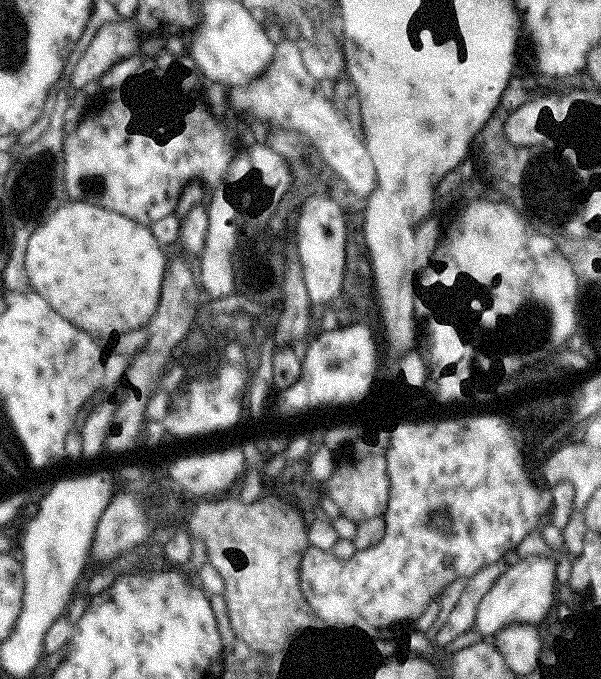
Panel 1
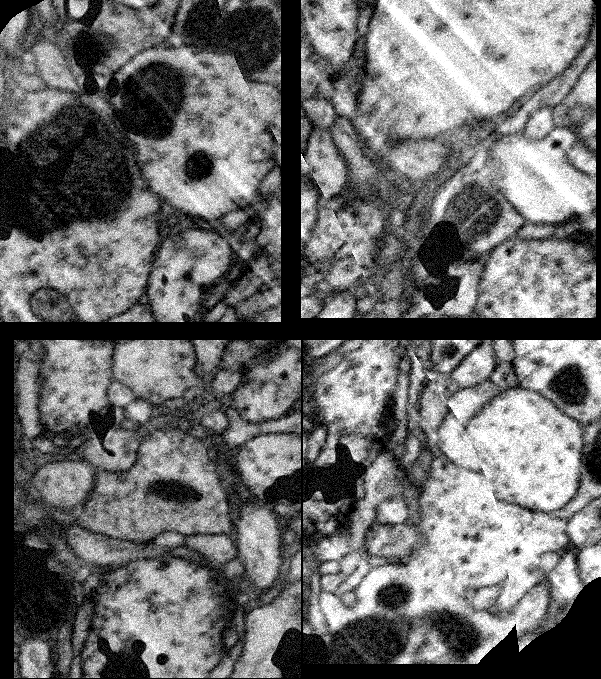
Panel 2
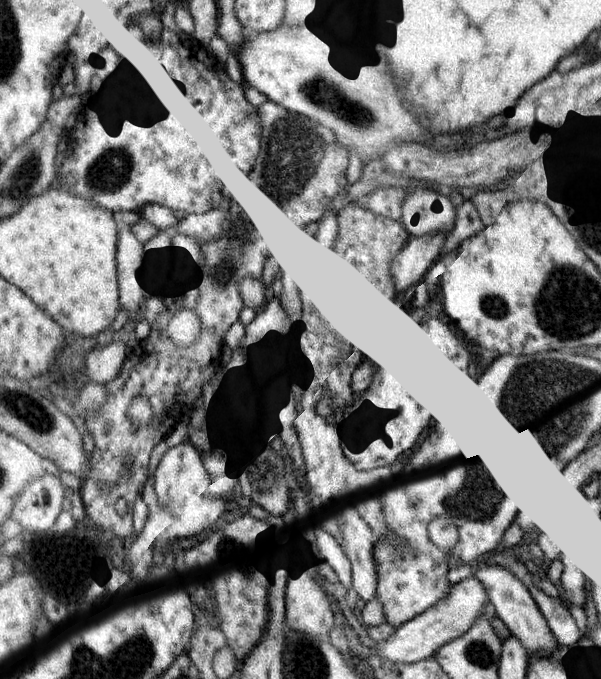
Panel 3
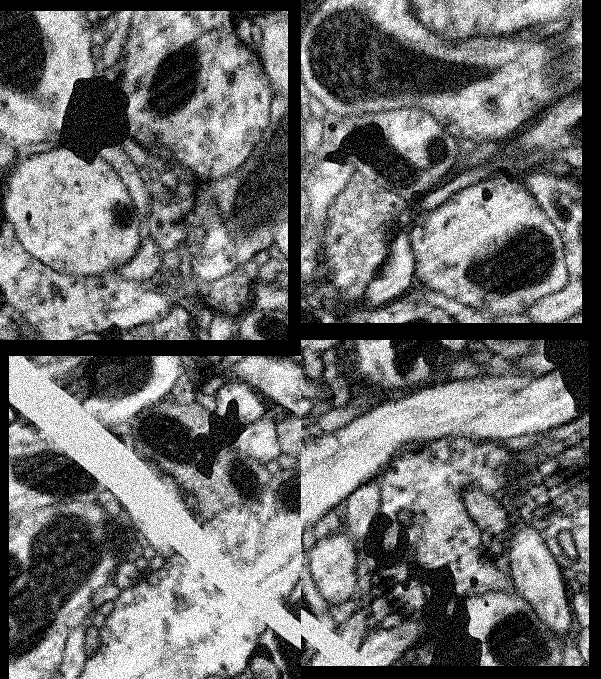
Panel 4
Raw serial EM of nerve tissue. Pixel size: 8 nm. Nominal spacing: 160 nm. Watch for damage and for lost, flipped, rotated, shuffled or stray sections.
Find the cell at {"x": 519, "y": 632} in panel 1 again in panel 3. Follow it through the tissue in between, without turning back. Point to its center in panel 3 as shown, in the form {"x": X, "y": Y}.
{"x": 514, "y": 666}

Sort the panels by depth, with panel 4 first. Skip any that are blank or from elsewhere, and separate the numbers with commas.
4, 3, 2, 1

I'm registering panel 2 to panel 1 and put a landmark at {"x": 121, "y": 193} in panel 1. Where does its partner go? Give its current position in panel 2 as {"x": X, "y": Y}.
{"x": 557, "y": 390}

